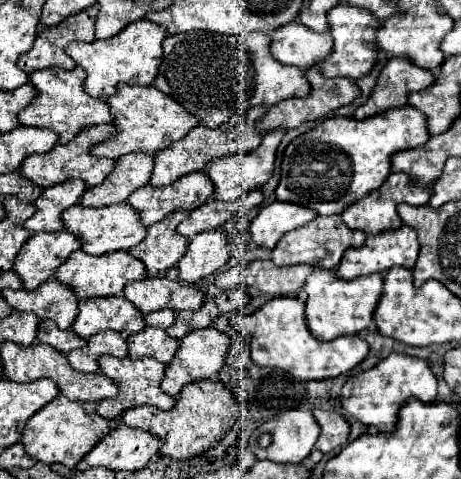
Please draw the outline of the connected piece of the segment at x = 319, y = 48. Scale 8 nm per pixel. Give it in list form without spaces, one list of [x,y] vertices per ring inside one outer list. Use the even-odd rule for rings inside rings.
[[[300,21],[288,23],[272,33],[272,55],[284,65],[296,65],[308,69],[314,63],[322,63],[330,55],[334,39],[330,33],[314,33]]]

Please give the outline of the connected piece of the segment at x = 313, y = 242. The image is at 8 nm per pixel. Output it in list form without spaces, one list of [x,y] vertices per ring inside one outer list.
[[[332,215],[332,217],[316,217],[314,221],[310,221],[304,227],[298,227],[290,233],[286,233],[280,241],[278,247],[272,251],[272,261],[280,267],[288,267],[288,265],[298,265],[298,263],[310,263],[318,269],[336,269],[342,253],[348,247],[360,247],[366,239],[366,233],[358,231],[358,229],[350,229],[342,223],[340,215]]]

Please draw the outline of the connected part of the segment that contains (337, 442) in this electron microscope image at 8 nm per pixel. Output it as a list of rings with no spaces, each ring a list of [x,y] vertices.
[[[314,409],[312,415],[322,427],[322,433],[316,441],[316,449],[320,449],[322,453],[330,453],[348,441],[350,425],[342,415],[338,415],[336,411],[322,411],[322,409]]]

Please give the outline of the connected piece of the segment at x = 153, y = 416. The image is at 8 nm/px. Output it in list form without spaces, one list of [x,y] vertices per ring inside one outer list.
[[[206,379],[186,385],[178,397],[178,403],[172,409],[162,411],[148,405],[134,407],[122,415],[122,421],[132,429],[142,429],[164,439],[160,455],[172,459],[190,459],[222,441],[222,437],[232,429],[232,425],[246,416],[244,403],[246,402],[238,401],[234,393],[226,389],[220,381]]]

